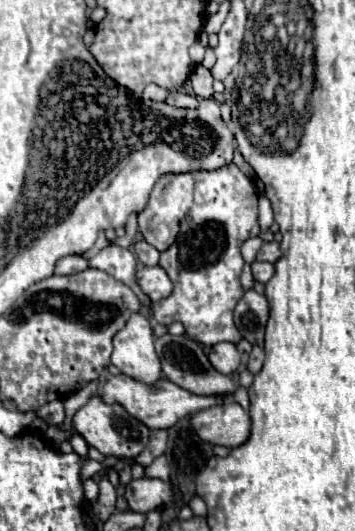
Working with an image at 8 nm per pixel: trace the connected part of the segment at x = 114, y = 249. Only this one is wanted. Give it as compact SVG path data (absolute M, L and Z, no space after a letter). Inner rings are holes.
M115 244L103 248L95 258L89 260L91 268L103 270L109 276L125 282L127 286L131 286L133 290L139 288L137 286L137 278L135 278L135 266L137 266L137 258L129 248L119 248Z

